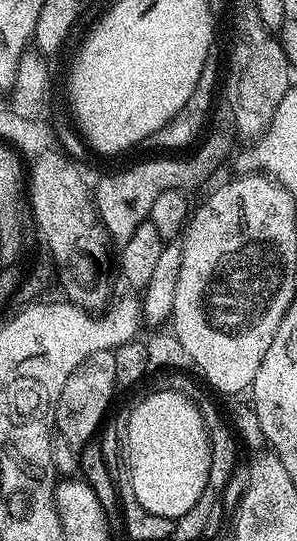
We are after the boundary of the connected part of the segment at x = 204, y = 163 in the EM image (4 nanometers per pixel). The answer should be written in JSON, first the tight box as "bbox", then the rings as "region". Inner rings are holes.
{"bbox":[96,141,230,243],"region":[[[222,141],[201,142],[202,150],[195,157],[182,161],[179,165],[157,165],[154,161],[142,161],[131,169],[122,169],[119,173],[110,173],[102,182],[96,185],[96,204],[98,213],[102,216],[107,231],[110,232],[110,240],[121,243],[132,239],[132,231],[140,223],[148,220],[152,211],[152,203],[156,203],[160,191],[172,191],[181,189],[191,191],[198,189],[222,164],[226,161],[230,149]]]}

